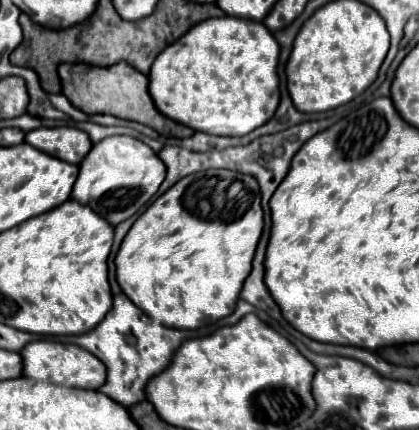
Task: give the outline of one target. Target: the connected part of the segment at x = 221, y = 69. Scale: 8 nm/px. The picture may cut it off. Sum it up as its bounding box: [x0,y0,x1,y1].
[149,16,279,136]

